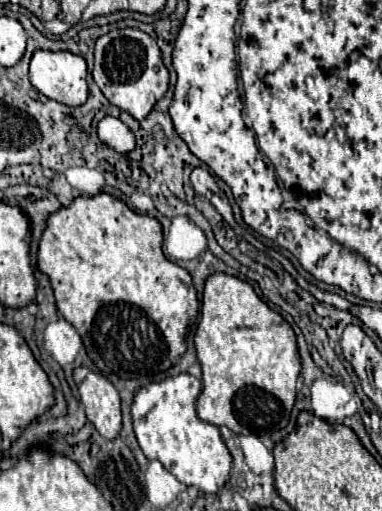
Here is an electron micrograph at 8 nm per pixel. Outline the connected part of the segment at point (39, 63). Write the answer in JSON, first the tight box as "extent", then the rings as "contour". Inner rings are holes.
{"extent":[30,50,88,106],"contour":[[[38,50],[30,62],[30,82],[44,96],[66,106],[80,106],[88,98],[86,62],[72,52]]]}

